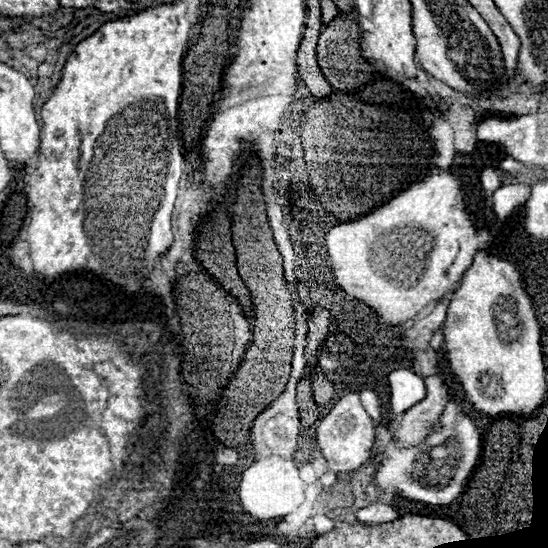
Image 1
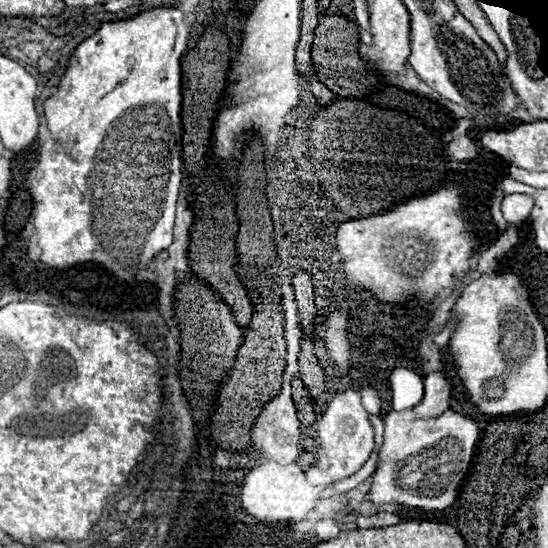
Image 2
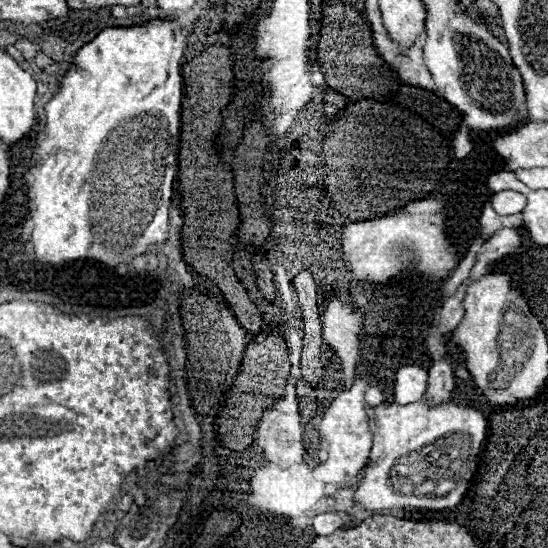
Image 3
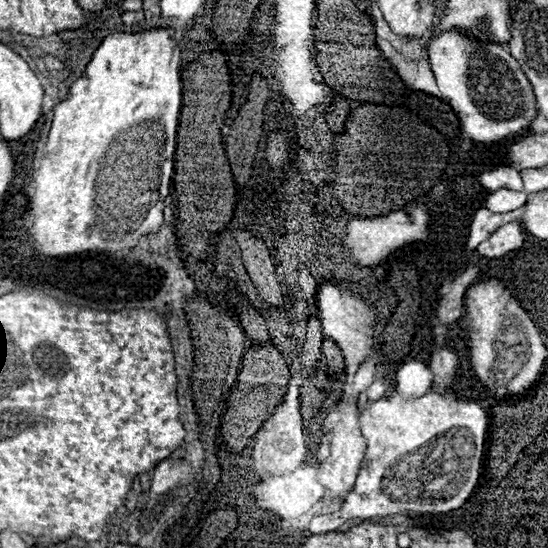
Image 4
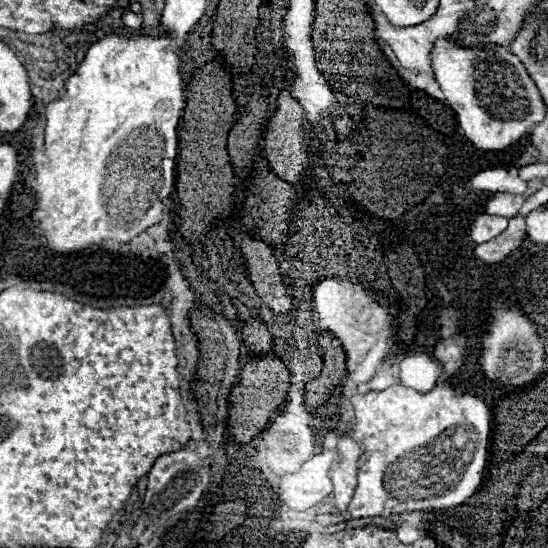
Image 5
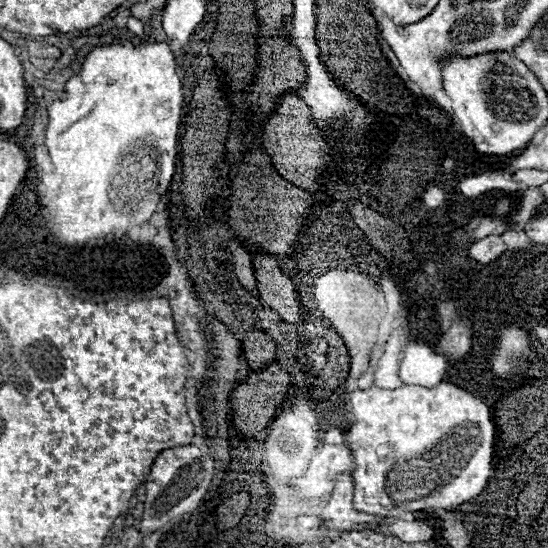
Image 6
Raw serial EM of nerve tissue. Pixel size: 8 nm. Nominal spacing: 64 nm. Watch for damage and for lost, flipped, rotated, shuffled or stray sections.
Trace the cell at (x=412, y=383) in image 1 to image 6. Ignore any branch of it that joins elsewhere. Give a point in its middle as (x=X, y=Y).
(x=421, y=366)

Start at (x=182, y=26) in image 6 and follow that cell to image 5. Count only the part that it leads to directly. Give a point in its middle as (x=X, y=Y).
(x=185, y=5)

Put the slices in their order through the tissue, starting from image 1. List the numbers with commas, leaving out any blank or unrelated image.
1, 2, 3, 4, 5, 6

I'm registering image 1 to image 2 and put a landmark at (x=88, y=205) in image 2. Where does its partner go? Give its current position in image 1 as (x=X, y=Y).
(x=85, y=205)

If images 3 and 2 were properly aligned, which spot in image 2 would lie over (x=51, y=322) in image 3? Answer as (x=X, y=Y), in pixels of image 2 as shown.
(x=57, y=316)

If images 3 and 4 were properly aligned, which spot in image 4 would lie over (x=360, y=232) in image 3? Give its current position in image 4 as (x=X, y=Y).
(x=356, y=228)

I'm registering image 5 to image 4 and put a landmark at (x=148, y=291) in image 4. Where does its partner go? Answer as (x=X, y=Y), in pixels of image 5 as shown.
(x=148, y=293)

